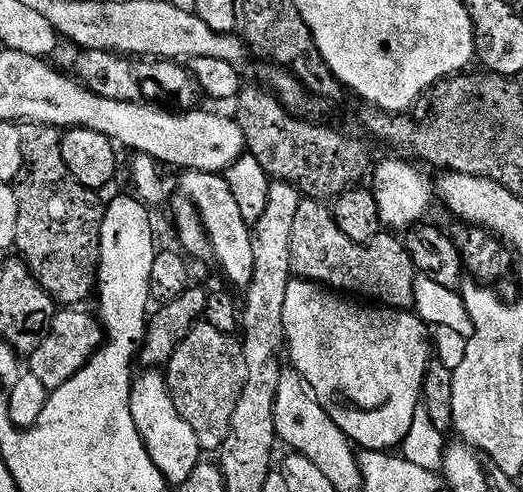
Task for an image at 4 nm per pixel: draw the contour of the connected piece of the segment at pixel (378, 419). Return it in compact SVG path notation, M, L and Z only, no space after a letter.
M292 280L284 295L284 346L288 354L290 350L289 365L312 384L316 400L351 443L362 450L390 452L401 447L408 428L412 428L412 416L423 401L422 385L432 361L432 338L426 323L409 309L369 310L354 302L317 282Z

